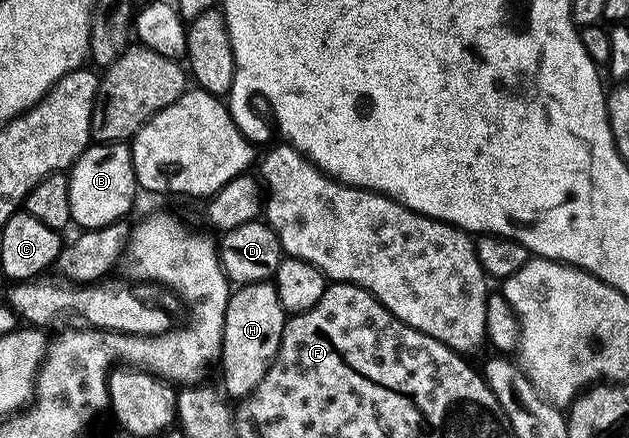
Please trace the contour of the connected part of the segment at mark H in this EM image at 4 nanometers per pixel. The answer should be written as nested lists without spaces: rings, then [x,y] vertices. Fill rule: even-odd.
[[[275,281],[242,286],[233,293],[226,308],[224,356],[220,362],[221,369],[224,368],[222,390],[229,399],[248,398],[256,391],[258,384],[266,380],[282,348],[282,336],[288,327],[289,317],[282,304],[282,296],[278,296]]]

